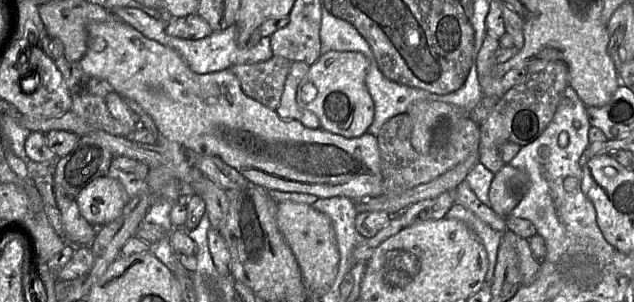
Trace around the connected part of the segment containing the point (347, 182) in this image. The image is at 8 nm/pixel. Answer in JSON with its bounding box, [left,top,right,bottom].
[79,16,382,202]

